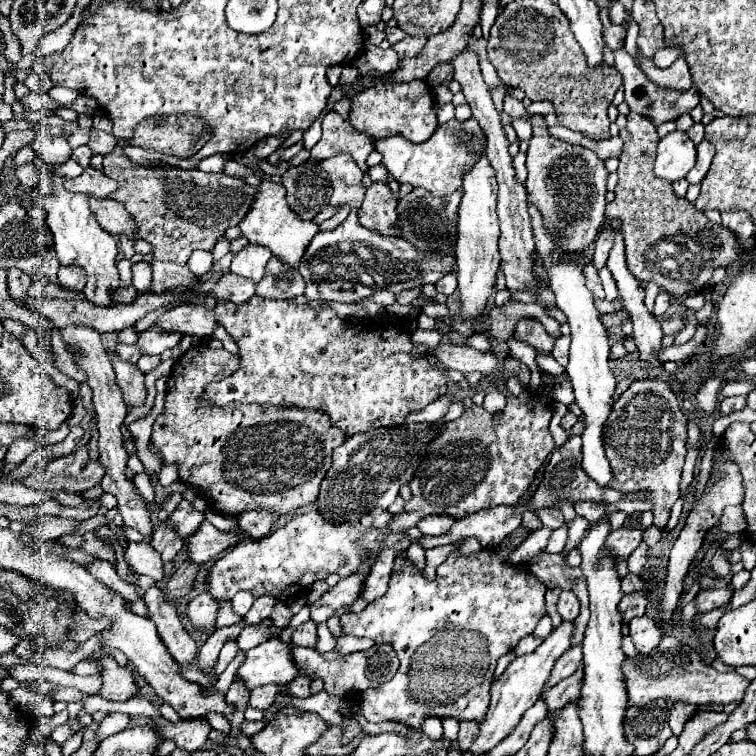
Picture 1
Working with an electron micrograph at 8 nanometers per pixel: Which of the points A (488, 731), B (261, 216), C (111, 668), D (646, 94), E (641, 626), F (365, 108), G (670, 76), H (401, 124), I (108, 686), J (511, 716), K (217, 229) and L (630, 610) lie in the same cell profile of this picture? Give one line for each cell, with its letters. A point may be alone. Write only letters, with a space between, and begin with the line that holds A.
A J
B
C I
D
E
F H
G
K
L

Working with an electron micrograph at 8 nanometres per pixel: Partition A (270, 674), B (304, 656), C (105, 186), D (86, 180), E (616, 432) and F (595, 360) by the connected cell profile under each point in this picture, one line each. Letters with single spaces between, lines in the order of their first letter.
A
B
C D
E
F

